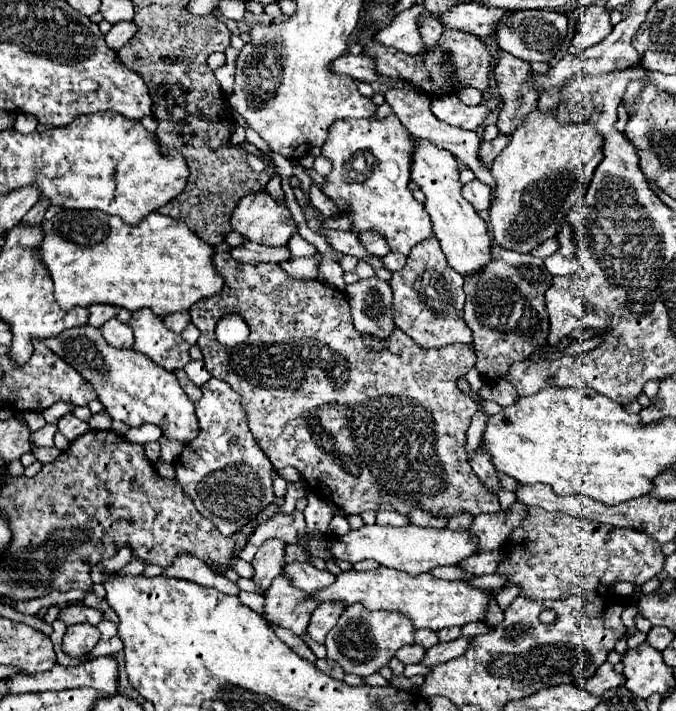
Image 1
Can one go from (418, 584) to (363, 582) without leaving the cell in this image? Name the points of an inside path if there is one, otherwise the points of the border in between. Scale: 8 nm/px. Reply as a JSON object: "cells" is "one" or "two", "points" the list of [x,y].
{"cells":"one","points":[[381,580],[364,581]]}

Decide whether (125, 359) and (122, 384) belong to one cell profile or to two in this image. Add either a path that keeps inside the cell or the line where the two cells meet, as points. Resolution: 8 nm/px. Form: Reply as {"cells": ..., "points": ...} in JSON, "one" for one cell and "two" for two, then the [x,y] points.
{"cells":"one","points":[[125,372]]}

